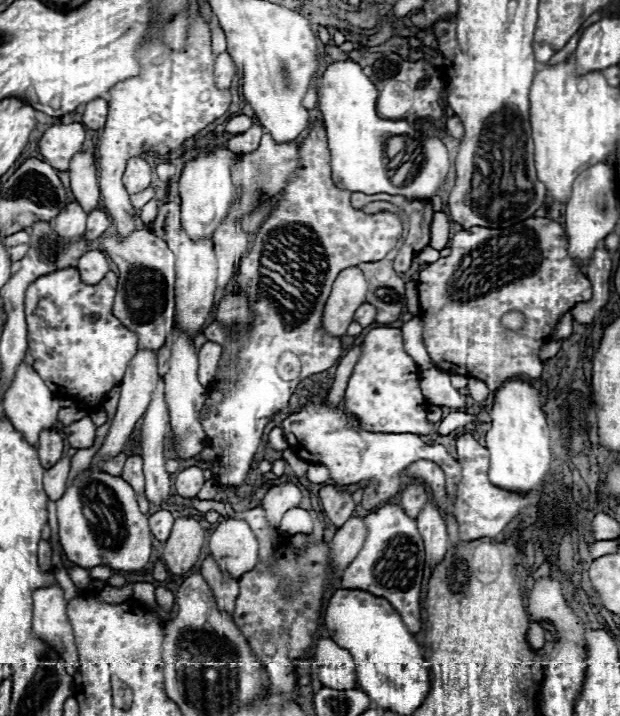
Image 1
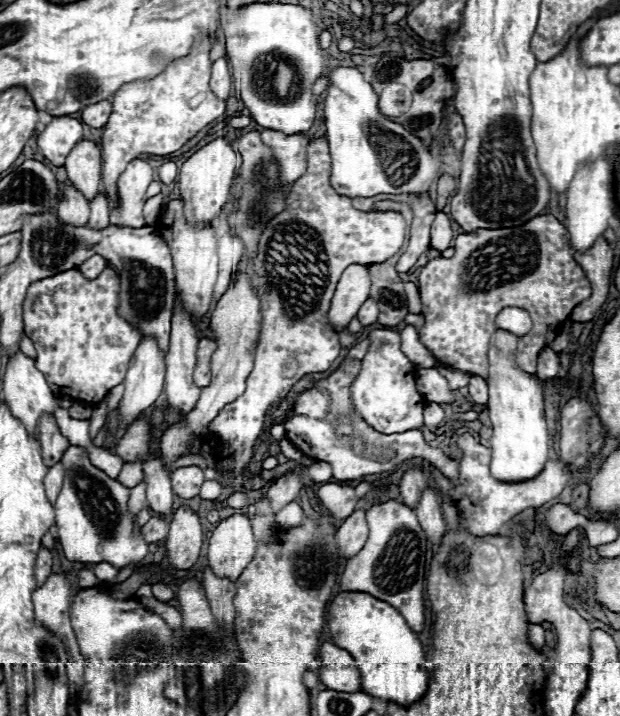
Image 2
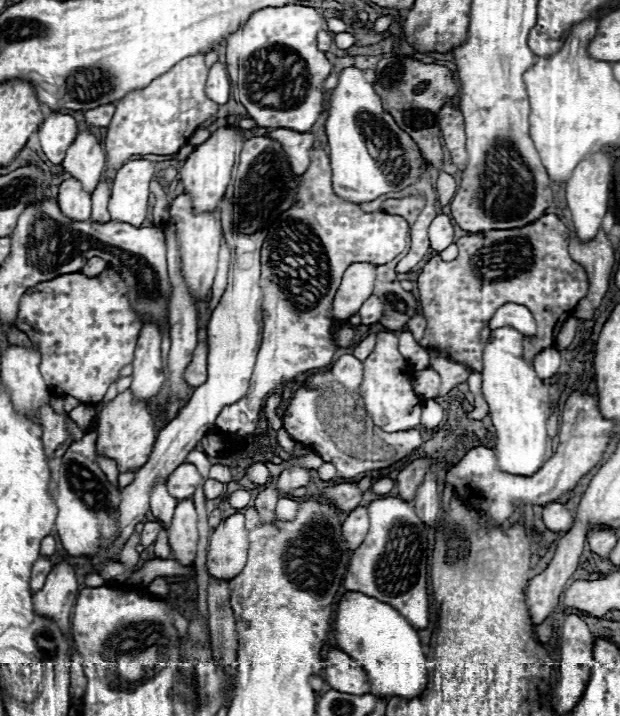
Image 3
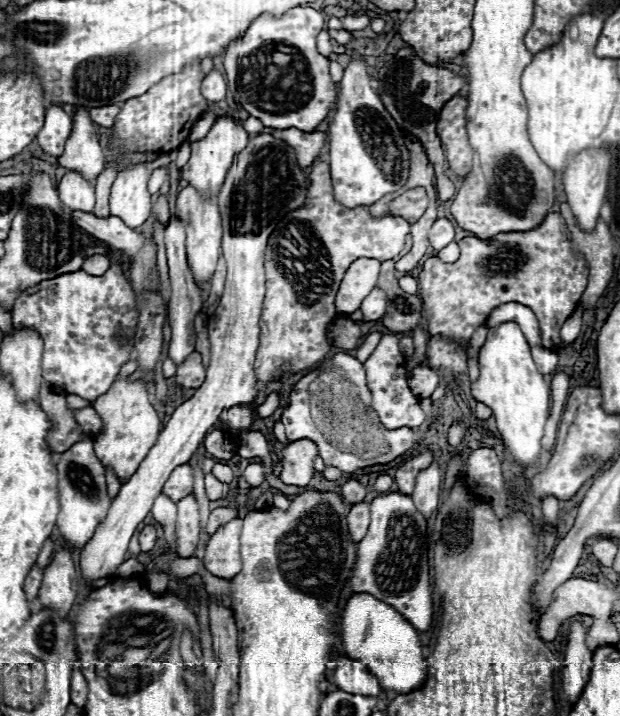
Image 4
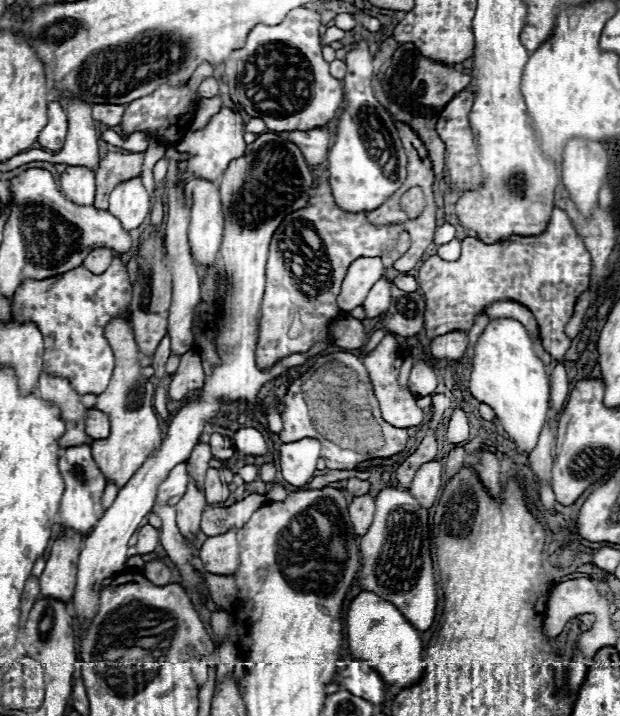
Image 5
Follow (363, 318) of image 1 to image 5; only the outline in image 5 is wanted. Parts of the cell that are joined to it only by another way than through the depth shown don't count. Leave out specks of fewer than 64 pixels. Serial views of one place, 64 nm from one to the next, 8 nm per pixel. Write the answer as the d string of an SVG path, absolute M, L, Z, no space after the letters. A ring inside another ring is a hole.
M380 278L374 286L372 286L372 290L370 290L370 294L368 294L368 298L364 300L364 310L366 310L366 314L368 314L368 318L374 318L374 316L380 316L382 312L386 312L388 310L388 304L390 304L390 280L386 280L386 278Z

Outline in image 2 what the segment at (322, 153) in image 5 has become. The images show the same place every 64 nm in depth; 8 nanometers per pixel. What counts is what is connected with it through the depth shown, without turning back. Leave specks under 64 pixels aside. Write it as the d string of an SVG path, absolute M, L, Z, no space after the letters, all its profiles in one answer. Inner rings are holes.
M264 130L262 140L272 146L274 158L280 166L280 182L294 182L304 174L306 168L306 146L310 144L310 138L304 134L284 134L284 132L272 132Z

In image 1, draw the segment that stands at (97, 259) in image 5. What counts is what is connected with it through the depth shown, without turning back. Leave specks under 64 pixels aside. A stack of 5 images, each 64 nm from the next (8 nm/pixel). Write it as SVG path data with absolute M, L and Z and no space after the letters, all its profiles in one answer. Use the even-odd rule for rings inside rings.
M92 250L92 252L84 254L84 256L78 260L76 268L80 270L80 276L82 276L82 280L84 280L86 284L96 284L96 282L100 282L100 280L104 278L104 274L110 270L106 254L104 254L104 252L98 252L98 250Z

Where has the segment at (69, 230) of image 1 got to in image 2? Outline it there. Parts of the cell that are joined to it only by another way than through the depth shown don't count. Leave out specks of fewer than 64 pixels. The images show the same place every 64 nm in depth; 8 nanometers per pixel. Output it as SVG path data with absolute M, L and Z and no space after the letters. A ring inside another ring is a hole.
M66 184L62 190L62 200L58 206L58 218L72 226L84 226L90 216L90 206L84 194L80 194L72 184Z

